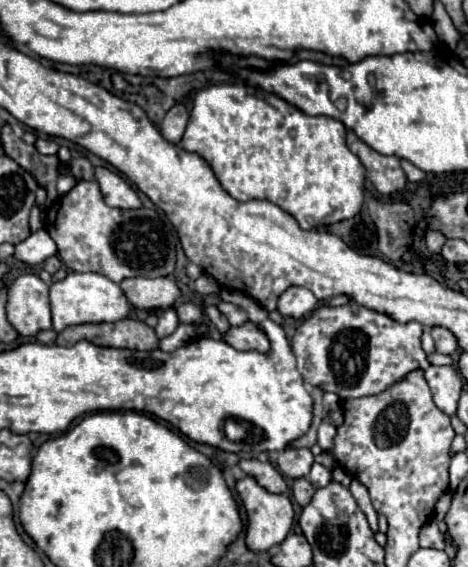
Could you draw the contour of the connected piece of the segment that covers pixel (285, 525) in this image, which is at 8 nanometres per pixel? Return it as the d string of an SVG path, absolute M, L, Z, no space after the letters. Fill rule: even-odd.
M245 477L245 479L237 481L237 493L239 493L239 497L247 509L247 515L249 515L247 547L251 551L269 551L271 547L281 545L285 541L285 537L289 535L289 531L293 527L293 519L295 519L295 511L293 511L289 497L269 493L253 477Z

